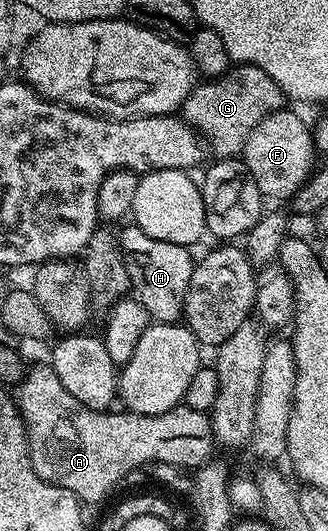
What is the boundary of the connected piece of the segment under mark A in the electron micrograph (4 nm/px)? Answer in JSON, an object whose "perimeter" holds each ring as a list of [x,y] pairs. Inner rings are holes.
{"perimeter":[[[32,366],[16,387],[18,412],[26,423],[26,436],[30,442],[30,460],[32,469],[45,483],[53,483],[72,492],[83,504],[98,503],[125,475],[133,473],[137,467],[145,468],[155,463],[183,469],[197,469],[204,463],[211,462],[213,451],[216,451],[214,431],[210,428],[210,417],[205,411],[197,411],[185,405],[173,407],[168,413],[159,415],[110,415],[109,410],[93,411],[88,409],[56,377],[54,368]]]}

